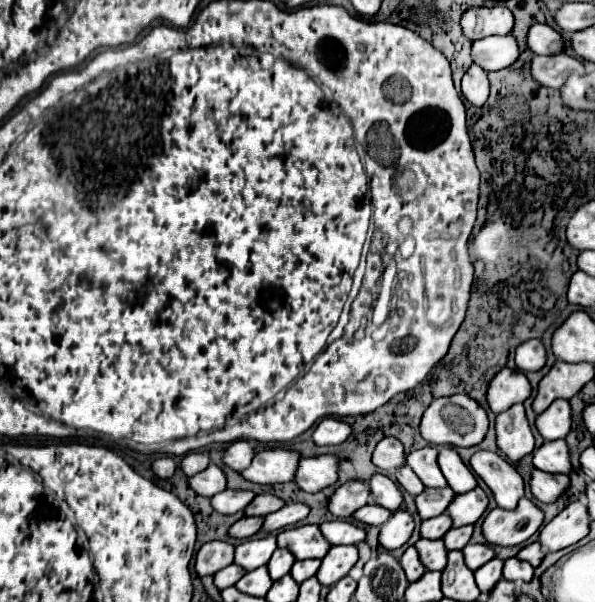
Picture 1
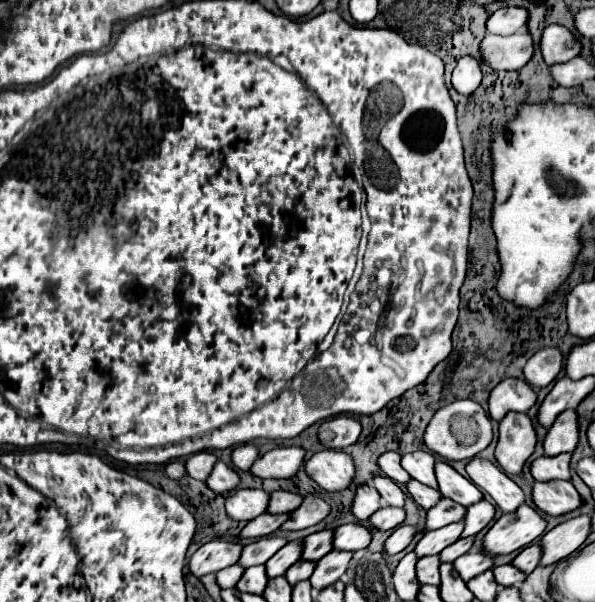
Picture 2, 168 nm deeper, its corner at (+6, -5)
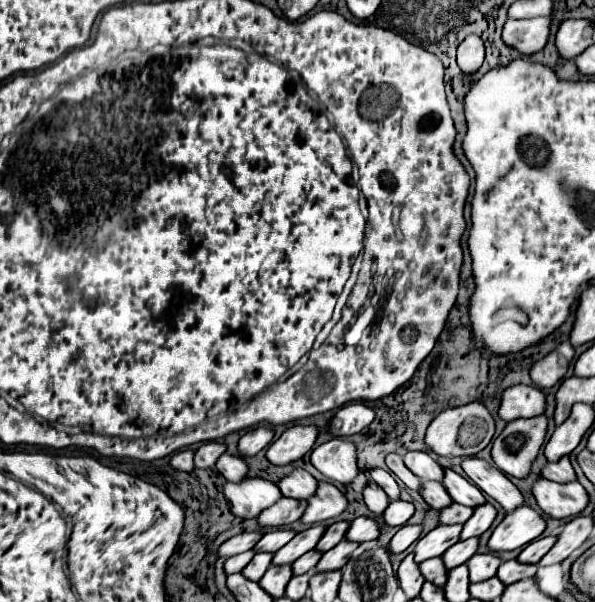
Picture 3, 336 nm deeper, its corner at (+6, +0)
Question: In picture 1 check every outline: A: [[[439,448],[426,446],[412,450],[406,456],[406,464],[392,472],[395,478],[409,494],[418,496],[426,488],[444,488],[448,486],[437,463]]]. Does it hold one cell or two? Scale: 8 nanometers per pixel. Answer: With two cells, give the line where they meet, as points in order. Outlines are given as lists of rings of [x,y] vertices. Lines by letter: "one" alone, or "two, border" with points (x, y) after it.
A: two, border (406, 463), (416, 475), (426, 487)

